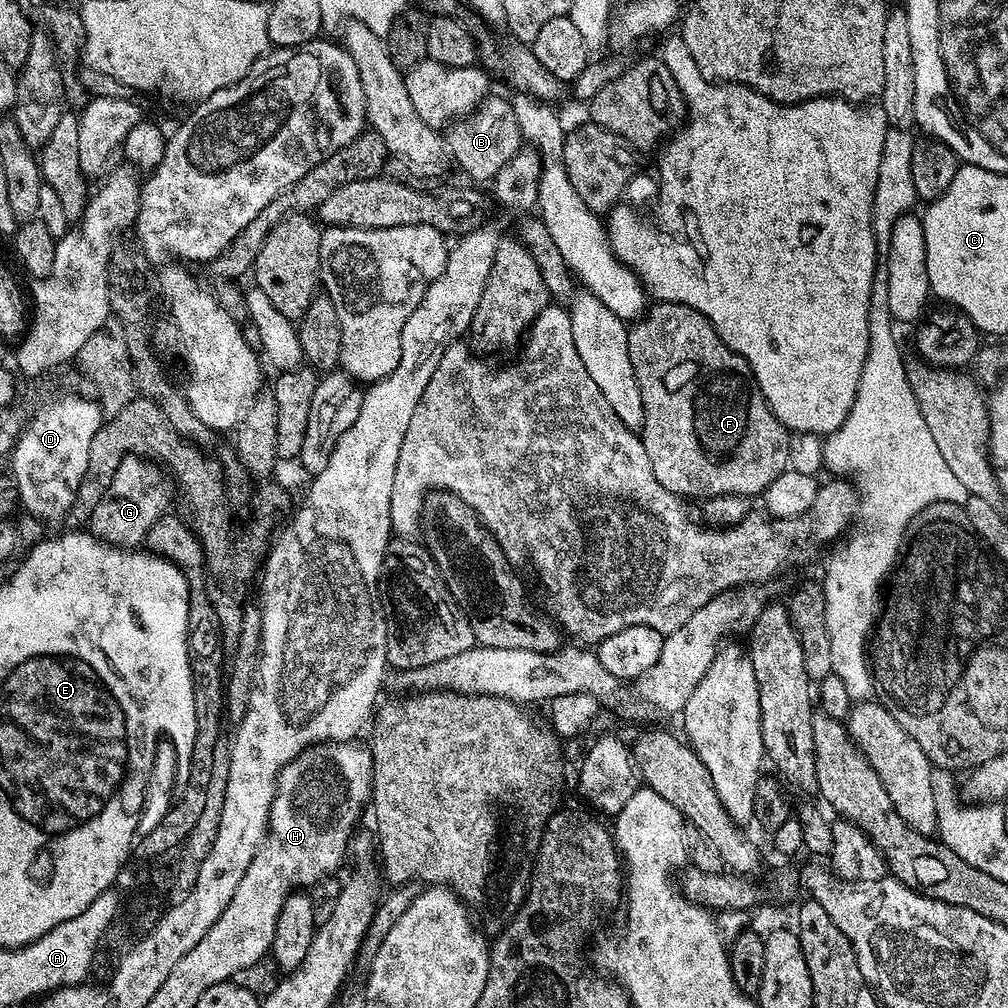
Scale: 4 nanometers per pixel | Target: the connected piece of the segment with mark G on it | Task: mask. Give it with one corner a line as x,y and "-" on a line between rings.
127,456
118,466
106,494
94,506
94,514
86,522
87,531
113,548
135,549
148,539
150,526
163,519
172,504
174,484
159,463
143,456

